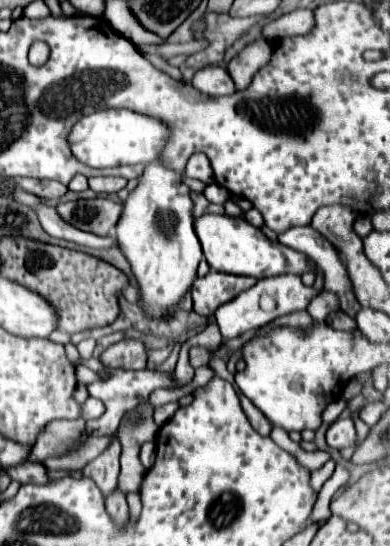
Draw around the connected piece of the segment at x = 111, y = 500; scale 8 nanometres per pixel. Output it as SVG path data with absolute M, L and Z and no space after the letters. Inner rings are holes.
M115 488L109 496L105 496L105 508L115 518L117 524L125 524L125 518L129 518L127 500L125 500L125 494L119 488Z

